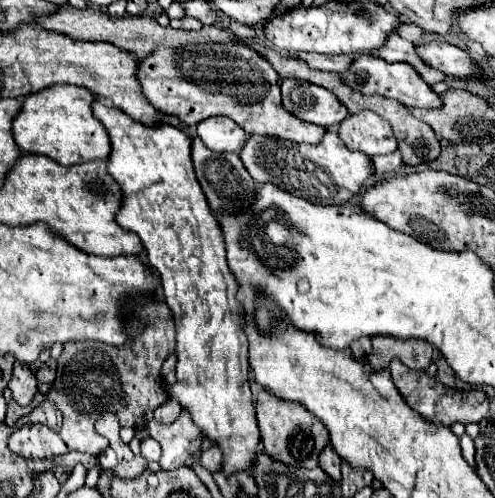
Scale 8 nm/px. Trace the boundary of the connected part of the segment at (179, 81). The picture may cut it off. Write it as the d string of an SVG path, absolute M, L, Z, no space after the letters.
M205 43L205 45L193 45L185 49L173 49L173 51L159 47L151 57L139 61L137 73L139 73L139 83L143 87L143 95L147 97L147 101L157 111L177 117L177 121L187 127L193 127L207 117L227 115L233 121L237 121L237 125L241 125L247 135L253 135L253 133L271 135L271 137L281 137L295 143L319 143L325 131L319 125L311 125L307 121L297 119L283 107L281 93L279 93L279 75L273 71L273 67L269 67L269 63L265 63L265 59L261 59L249 47L241 47L241 43L237 47L221 47L221 43L219 45Z

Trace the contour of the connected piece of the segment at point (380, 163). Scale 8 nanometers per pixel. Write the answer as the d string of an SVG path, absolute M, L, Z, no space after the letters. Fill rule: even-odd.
M395 151L395 153L389 153L389 155L379 155L379 157L373 157L371 159L371 165L375 167L375 173L397 173L401 167L403 167L403 161L401 161L401 153Z

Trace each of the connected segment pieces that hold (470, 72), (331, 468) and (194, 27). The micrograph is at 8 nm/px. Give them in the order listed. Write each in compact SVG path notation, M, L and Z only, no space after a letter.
M425 41L419 47L415 45L415 51L425 65L443 71L445 75L453 75L459 79L471 79L473 75L477 75L475 63L471 61L469 53L447 41Z
M327 445L327 447L319 453L319 467L321 467L325 473L329 473L335 481L339 481L339 479L341 479L339 465L341 465L341 457L337 455L337 451L335 451L331 445Z
M183 17L183 19L171 19L171 25L175 29L185 29L185 31L199 31L203 25L201 21L193 19L193 17Z

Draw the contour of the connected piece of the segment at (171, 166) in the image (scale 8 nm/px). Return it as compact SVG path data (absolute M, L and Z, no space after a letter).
M95 101L93 111L95 117L105 125L113 145L107 159L107 169L123 189L123 207L117 213L117 223L123 229L139 235L147 251L147 263L155 267L161 277L165 303L177 319L177 383L169 387L169 395L183 407L189 407L189 413L203 429L203 435L221 447L223 473L231 475L245 471L253 451L257 451L259 445L259 427L255 421L255 407L249 389L247 335L241 321L245 317L245 309L235 299L239 283L227 265L221 225L215 215L211 215L207 199L193 171L191 139L169 123L149 129L143 123L129 119L129 115L125 115L121 109L103 105L99 101Z

